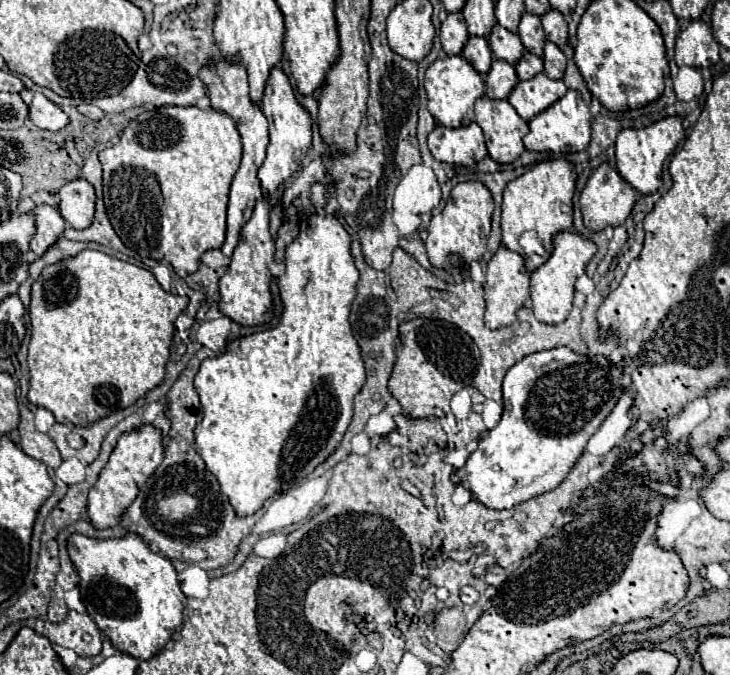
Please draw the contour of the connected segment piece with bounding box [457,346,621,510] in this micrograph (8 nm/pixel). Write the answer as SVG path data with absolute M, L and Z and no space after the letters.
M569 346L529 354L507 372L501 422L479 440L467 464L457 470L461 484L473 498L495 510L513 508L555 490L619 398L619 368L607 358L589 360Z

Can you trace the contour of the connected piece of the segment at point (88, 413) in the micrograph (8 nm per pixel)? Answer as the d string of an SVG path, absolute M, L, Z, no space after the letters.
M83 250L73 258L43 268L33 284L29 306L29 402L51 410L57 422L75 426L133 406L163 382L175 318L185 310L187 302L187 296L165 292L149 270L97 250Z

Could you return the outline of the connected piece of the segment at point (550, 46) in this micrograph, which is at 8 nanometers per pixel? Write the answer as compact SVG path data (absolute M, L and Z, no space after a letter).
M545 42L545 54L543 54L543 62L545 62L545 74L549 78L563 78L565 74L565 54L559 50L559 46L555 46L553 42Z

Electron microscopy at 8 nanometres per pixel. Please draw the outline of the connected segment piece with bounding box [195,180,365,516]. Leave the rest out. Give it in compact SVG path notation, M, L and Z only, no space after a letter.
M333 180L311 184L309 200L311 200L311 208L315 212L307 214L301 220L299 236L285 250L283 276L277 278L277 286L279 286L279 294L281 294L281 302L283 302L283 314L281 314L277 326L239 338L239 352L225 352L225 354L203 360L203 364L201 364L201 368L199 368L197 376L195 376L195 388L199 392L201 406L203 406L203 420L195 428L195 444L201 450L201 458L205 460L207 468L217 476L221 492L229 496L229 502L231 502L231 506L235 508L235 512L239 516L249 516L249 514L257 512L265 504L265 500L269 500L271 496L277 496L279 492L287 490L289 486L301 482L305 476L309 476L339 446L339 442L341 442L341 438L343 438L343 434L345 434L349 422L351 422L351 416L353 416L353 398L365 386L365 366L363 366L361 350L359 350L359 344L355 342L355 336L353 336L353 330L351 330L351 324L349 324L351 302L353 302L353 298L357 294L359 270L355 268L355 258L351 256L351 236L349 236L349 232L343 228L337 214L327 212L327 204L329 204L329 200L333 196L335 196L335 182Z

